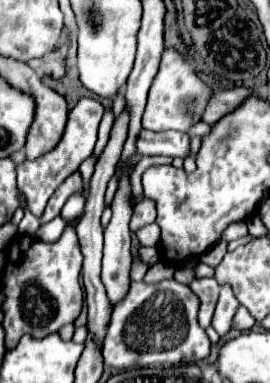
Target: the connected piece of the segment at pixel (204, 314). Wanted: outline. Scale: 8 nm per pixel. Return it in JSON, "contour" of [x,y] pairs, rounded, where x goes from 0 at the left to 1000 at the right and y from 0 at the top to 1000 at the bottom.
{"contour":[[[756,723],[756,728],[719,728],[704,739],[711,765],[741,781],[741,812],[733,812],[733,843],[763,859],[778,849],[793,802],[800,802],[800,775],[807,775],[807,734],[785,723]]]}

